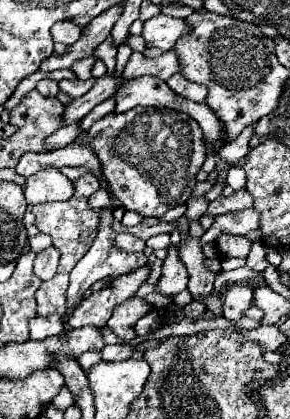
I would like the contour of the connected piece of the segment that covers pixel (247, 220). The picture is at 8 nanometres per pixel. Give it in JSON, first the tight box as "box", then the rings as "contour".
{"box":[201,209,261,247],"contour":[[[245,209],[245,211],[237,211],[237,213],[229,213],[229,215],[221,215],[213,221],[213,225],[203,233],[201,237],[201,247],[215,241],[219,233],[229,231],[233,235],[245,235],[253,229],[259,229],[259,217],[261,213],[257,209]]]}

